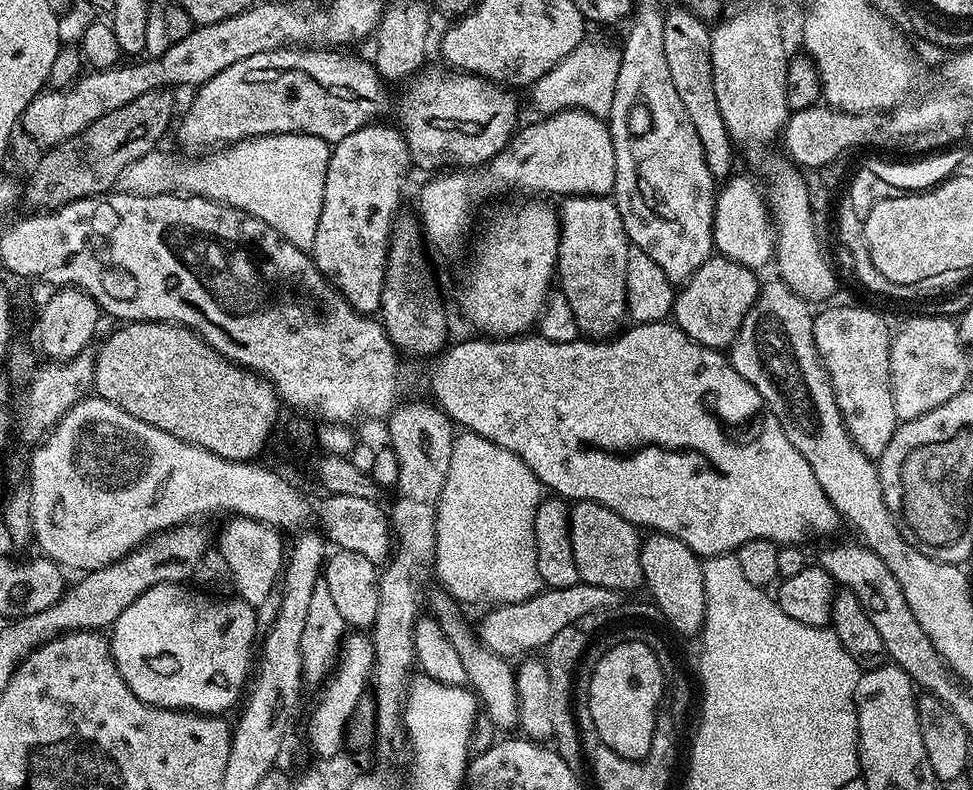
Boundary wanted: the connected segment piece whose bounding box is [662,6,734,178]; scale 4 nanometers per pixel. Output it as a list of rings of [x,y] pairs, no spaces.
[[[677,6],[673,12],[665,11],[663,18],[662,46],[666,50],[666,63],[670,65],[670,78],[674,81],[674,90],[678,90],[678,98],[682,98],[682,106],[686,106],[686,114],[690,114],[690,122],[694,122],[694,130],[698,130],[698,142],[702,142],[706,166],[717,178],[731,177],[734,145],[732,135],[726,130],[726,122],[722,122],[722,110],[718,110],[709,25],[683,6]]]

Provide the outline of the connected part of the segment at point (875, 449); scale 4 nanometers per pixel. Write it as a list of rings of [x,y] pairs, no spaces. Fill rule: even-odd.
[[[828,308],[815,313],[812,337],[832,383],[848,437],[862,454],[878,458],[886,450],[898,423],[890,378],[890,328],[878,313],[868,308]]]

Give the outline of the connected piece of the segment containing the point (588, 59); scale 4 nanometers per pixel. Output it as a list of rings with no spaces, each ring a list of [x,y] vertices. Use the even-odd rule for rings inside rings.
[[[592,38],[585,39],[570,54],[562,58],[551,70],[531,85],[532,104],[537,113],[551,114],[561,112],[564,108],[587,106],[607,114],[612,110],[614,102],[614,86],[618,82],[618,66],[620,65],[620,48],[611,48],[608,44],[599,44]]]

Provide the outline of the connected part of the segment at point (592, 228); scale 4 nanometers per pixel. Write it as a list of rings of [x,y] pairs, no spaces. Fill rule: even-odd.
[[[565,195],[558,204],[560,246],[556,259],[558,288],[570,306],[577,329],[589,339],[613,337],[628,316],[630,238],[611,195]]]

